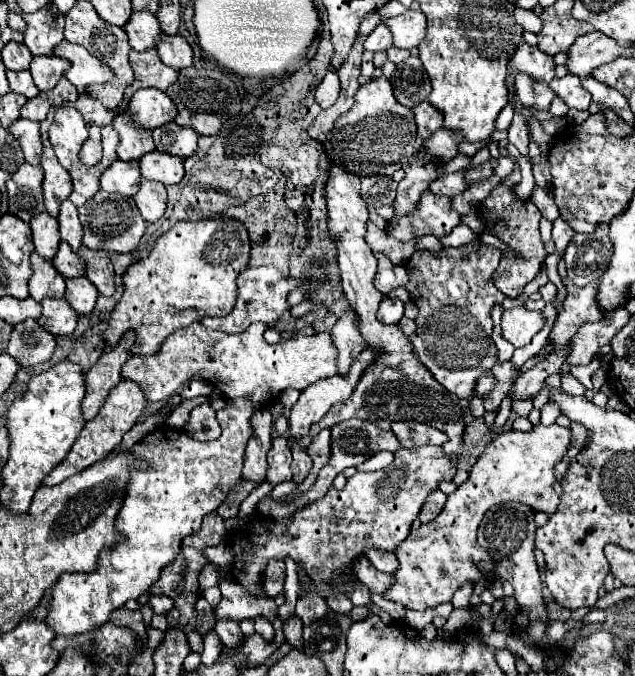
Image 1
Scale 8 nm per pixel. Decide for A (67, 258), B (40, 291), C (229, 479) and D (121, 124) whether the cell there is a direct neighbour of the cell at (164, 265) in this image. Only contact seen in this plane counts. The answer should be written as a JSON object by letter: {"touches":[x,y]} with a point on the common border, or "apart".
{"A":"apart","B":"apart","C":{"touches":[164,340]},"D":"apart"}

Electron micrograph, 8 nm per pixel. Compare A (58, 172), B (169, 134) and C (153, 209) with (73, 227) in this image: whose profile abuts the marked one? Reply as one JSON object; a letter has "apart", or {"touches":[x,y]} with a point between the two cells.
{"A":{"touches":[59,207]},"B":"apart","C":"apart"}

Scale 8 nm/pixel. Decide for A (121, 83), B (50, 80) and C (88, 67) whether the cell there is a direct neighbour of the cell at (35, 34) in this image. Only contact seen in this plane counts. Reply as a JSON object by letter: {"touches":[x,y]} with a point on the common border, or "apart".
{"A":{"touches":[63,26]},"B":{"touches":[43,54]},"C":{"touches":[56,45]}}

